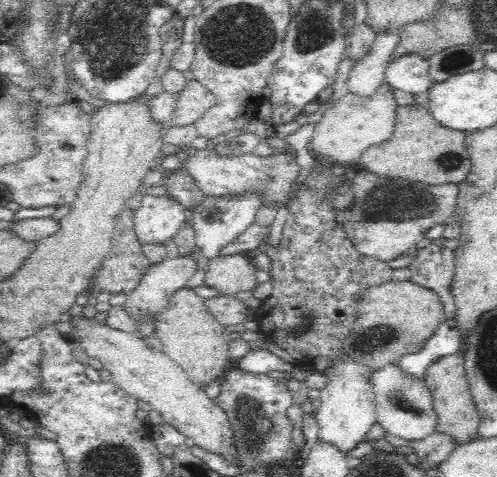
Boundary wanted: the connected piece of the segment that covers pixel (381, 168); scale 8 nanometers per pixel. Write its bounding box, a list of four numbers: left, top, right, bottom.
[358,102,471,186]

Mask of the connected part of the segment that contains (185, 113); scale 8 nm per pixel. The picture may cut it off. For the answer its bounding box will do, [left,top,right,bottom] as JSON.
[172,81,216,126]

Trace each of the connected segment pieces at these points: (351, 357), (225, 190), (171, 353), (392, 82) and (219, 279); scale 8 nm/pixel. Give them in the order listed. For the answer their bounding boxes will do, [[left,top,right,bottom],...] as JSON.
[[341,280,446,371],[184,147,312,212],[153,287,235,390],[385,54,433,96],[204,255,257,297]]

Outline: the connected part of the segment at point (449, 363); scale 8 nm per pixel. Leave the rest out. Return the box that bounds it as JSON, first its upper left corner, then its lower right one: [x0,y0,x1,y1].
[423,354,479,447]

